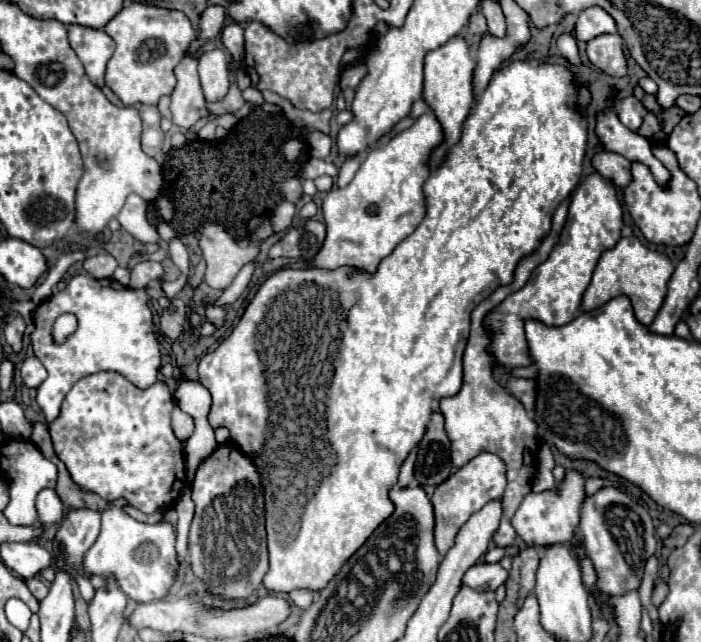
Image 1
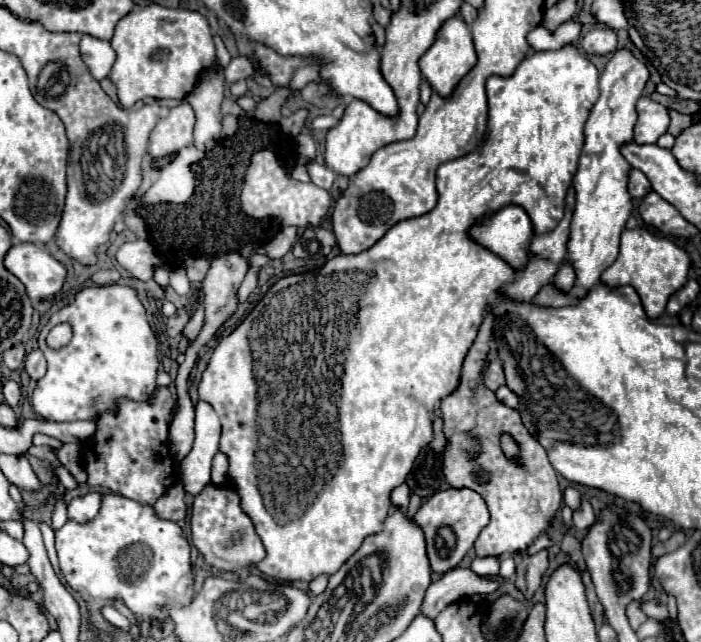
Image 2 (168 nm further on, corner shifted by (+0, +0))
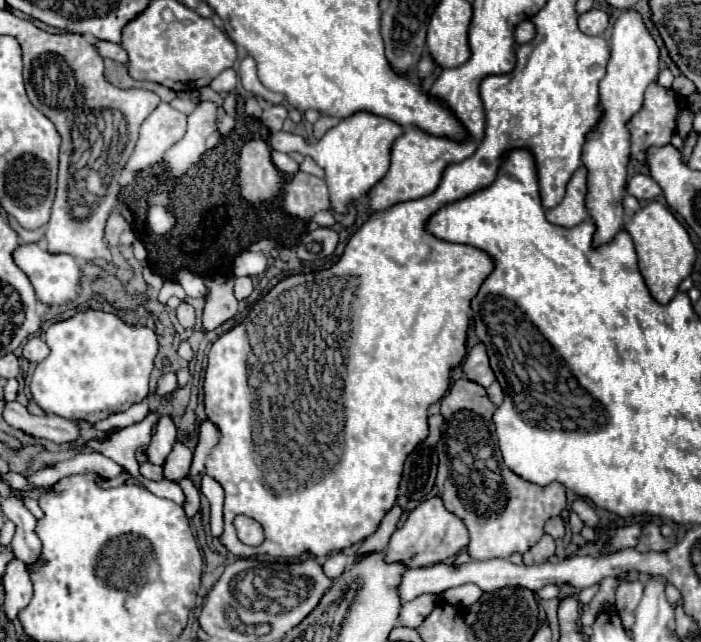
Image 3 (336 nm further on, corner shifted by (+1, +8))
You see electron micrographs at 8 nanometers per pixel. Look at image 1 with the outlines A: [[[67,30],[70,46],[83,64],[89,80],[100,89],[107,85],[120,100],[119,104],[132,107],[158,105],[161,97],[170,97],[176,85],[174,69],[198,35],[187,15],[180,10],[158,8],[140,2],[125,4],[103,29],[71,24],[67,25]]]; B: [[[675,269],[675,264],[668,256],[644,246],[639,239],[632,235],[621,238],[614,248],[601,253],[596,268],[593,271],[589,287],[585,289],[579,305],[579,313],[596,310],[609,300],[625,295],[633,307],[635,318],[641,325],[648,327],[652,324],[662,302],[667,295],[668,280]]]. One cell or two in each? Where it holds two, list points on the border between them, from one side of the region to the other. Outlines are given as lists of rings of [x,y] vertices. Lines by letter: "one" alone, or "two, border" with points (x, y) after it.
A: two, border (101, 29), (112, 39), (115, 45), (113, 53), (105, 64), (103, 75), (105, 84)
B: one

